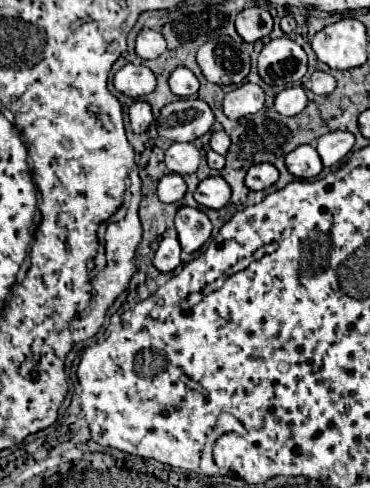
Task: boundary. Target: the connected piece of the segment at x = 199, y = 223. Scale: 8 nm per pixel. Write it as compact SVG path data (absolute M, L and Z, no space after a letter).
M180 207L174 223L178 231L178 241L182 245L182 251L186 253L198 251L210 239L212 223L200 209Z

